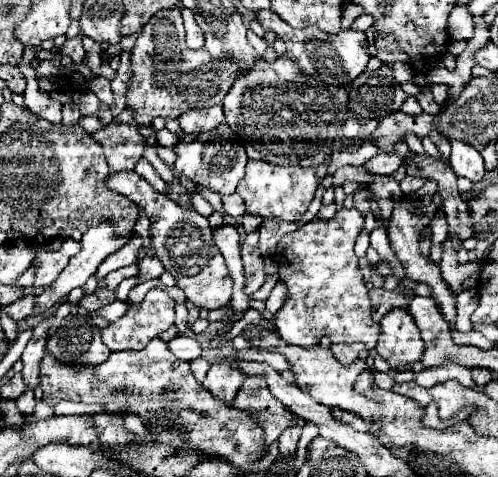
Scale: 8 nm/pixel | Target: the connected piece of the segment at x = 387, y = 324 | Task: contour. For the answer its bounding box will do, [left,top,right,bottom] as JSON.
[376,309,424,369]

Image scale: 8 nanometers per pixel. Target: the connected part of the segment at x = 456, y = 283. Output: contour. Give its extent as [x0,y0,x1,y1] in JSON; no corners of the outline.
[440,239,480,293]

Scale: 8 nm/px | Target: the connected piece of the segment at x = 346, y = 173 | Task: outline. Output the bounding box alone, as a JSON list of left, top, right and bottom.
[332,166,372,187]

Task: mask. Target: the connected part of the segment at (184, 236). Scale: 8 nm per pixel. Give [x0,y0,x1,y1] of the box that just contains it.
[106,171,232,309]

